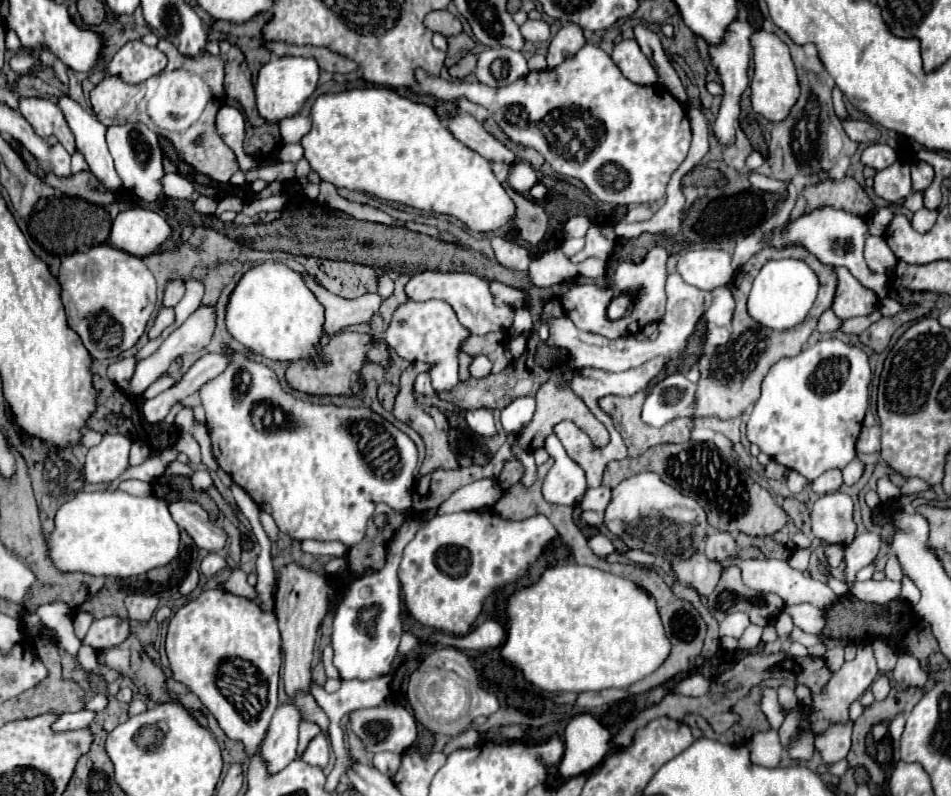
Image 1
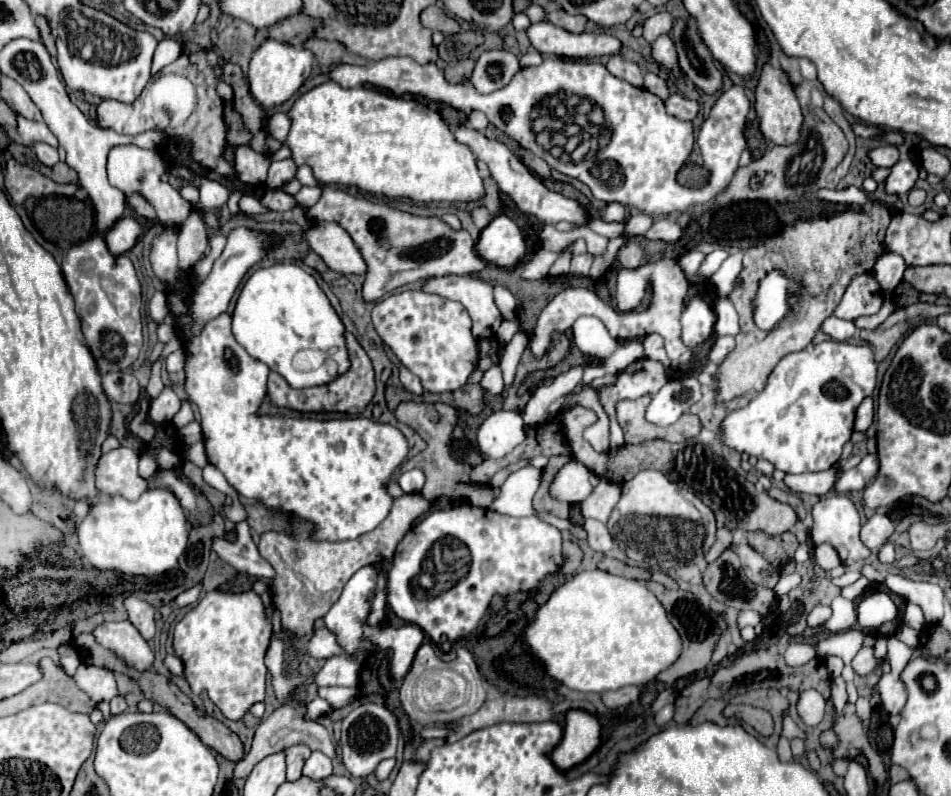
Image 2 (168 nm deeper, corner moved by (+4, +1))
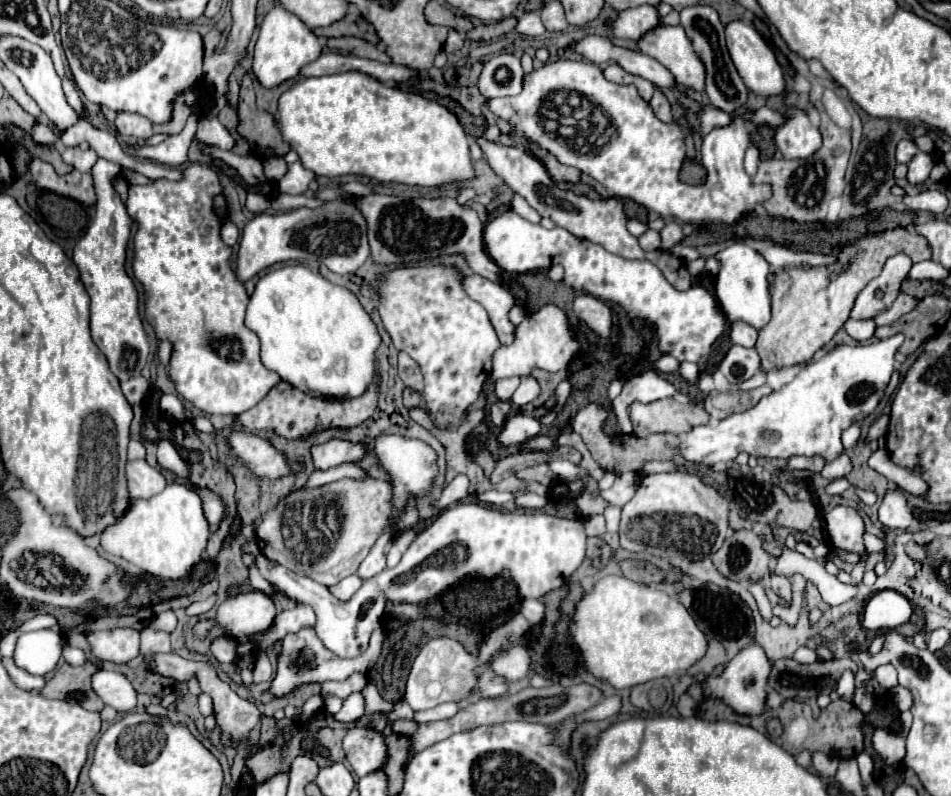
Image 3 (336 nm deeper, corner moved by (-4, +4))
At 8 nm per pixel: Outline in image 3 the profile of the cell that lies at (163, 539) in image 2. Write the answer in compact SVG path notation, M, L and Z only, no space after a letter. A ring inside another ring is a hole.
M179 483L167 485L151 499L133 499L127 513L101 535L101 547L131 561L152 578L182 580L191 573L193 565L201 561L209 541L209 523L203 515L199 495Z

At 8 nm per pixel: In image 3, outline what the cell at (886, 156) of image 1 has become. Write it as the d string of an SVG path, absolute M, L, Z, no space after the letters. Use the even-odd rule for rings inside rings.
M901 139L897 145L897 163L909 163L917 153L917 143L913 139Z

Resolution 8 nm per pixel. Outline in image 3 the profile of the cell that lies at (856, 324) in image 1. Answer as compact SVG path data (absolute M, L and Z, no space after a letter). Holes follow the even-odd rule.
M901 293L901 295L897 297L897 301L893 303L891 309L887 309L885 313L881 313L881 315L875 317L875 323L877 323L877 325L891 325L893 321L897 321L899 317L903 317L905 313L913 311L913 309L917 307L917 303L919 303L919 299Z

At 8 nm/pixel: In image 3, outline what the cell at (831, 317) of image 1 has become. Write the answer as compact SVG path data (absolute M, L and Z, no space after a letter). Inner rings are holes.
M849 319L845 323L845 331L855 339L855 341L869 341L873 335L875 335L875 321L869 319L869 321L855 321L855 319Z

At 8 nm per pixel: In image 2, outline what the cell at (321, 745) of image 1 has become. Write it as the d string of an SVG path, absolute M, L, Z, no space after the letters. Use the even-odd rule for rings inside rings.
M311 752L309 760L303 766L303 774L309 778L325 778L333 770L333 762L323 752Z

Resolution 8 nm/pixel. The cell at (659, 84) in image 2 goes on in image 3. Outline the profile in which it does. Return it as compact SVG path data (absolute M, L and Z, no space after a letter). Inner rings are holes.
M657 89L649 105L651 105L651 109L653 109L653 113L655 113L655 117L657 117L659 121L663 121L663 123L671 123L673 113L671 113L671 107L669 107L669 103L667 103L663 91Z

